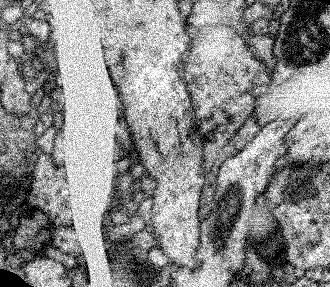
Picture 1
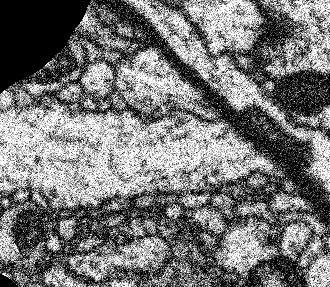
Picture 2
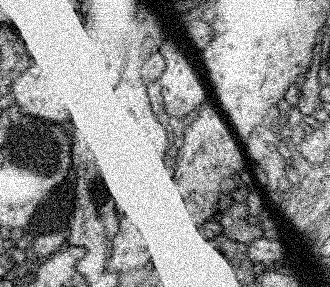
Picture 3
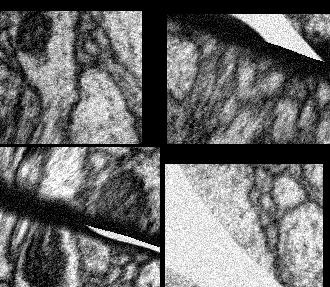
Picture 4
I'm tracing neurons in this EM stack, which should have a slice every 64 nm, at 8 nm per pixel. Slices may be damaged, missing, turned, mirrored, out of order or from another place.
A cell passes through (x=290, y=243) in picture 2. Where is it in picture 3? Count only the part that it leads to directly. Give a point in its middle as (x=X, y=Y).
(x=264, y=251)

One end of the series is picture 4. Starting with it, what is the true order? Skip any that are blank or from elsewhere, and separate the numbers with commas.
4, 2, 1, 3

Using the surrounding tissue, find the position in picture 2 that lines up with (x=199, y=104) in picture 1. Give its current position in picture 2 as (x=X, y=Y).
(x=185, y=106)

